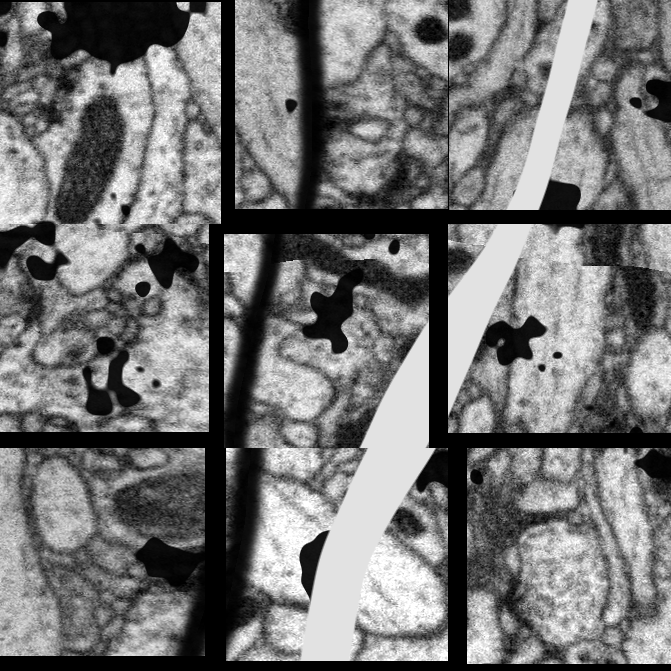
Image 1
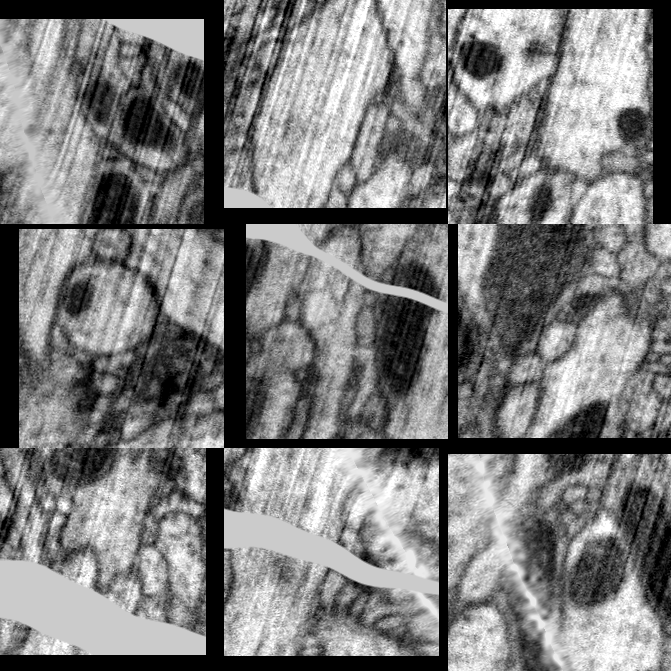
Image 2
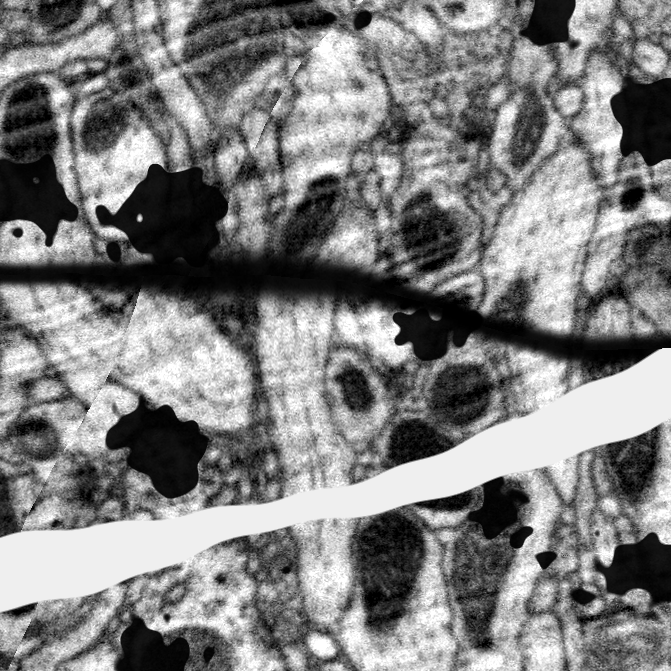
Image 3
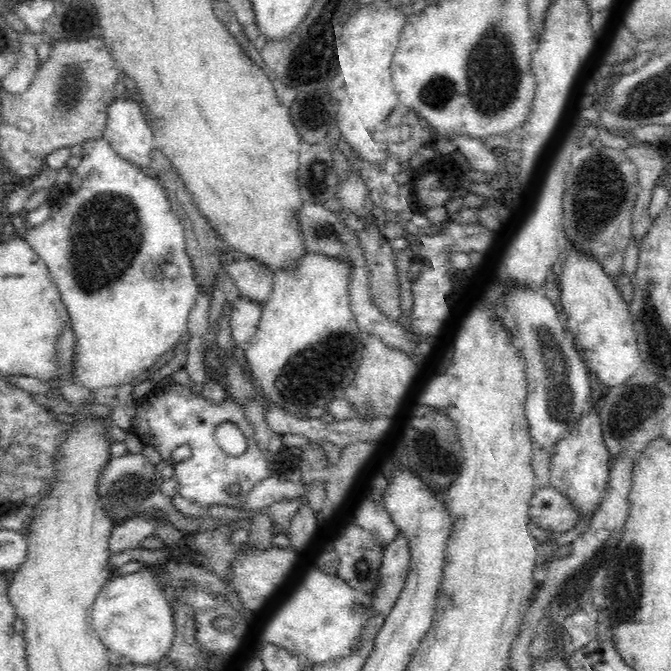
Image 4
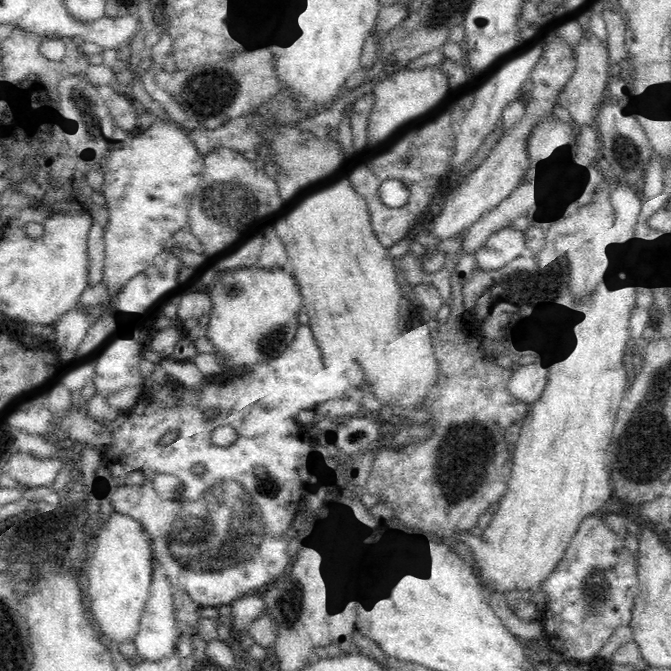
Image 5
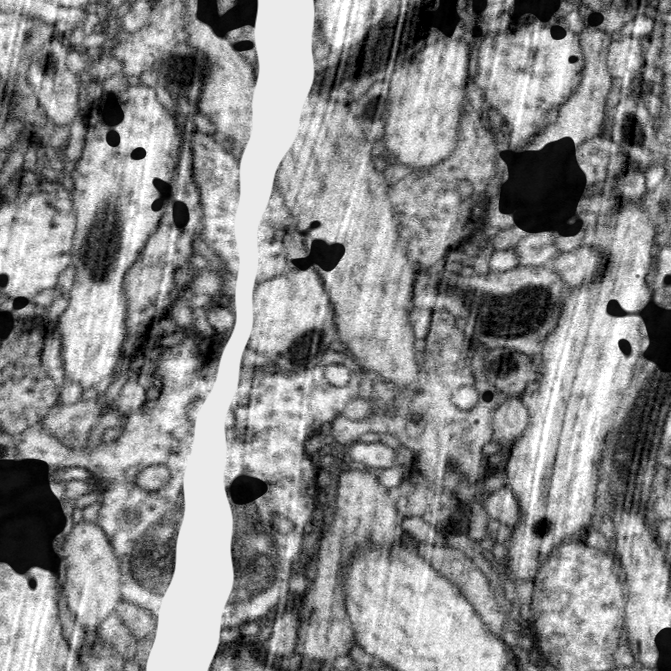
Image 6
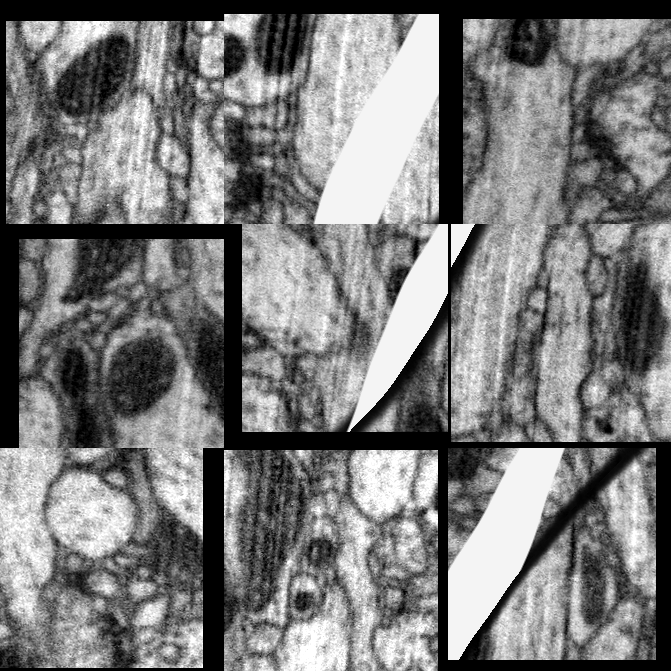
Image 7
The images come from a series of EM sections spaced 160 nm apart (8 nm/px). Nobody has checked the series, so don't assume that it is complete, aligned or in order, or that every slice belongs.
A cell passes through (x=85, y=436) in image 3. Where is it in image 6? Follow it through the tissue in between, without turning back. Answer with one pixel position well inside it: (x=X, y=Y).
(x=92, y=588)

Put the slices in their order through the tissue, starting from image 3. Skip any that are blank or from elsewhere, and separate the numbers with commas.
3, 2, 7, 4, 1, 6, 5

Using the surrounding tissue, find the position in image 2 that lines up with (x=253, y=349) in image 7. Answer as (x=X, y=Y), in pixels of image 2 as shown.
(x=216, y=408)

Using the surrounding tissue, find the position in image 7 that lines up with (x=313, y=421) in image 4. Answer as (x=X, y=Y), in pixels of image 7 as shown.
(x=81, y=145)

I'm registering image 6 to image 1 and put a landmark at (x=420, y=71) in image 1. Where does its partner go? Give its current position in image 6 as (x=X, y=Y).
(x=500, y=119)

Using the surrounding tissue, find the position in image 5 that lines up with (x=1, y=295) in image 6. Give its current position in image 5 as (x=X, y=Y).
(x=19, y=301)

